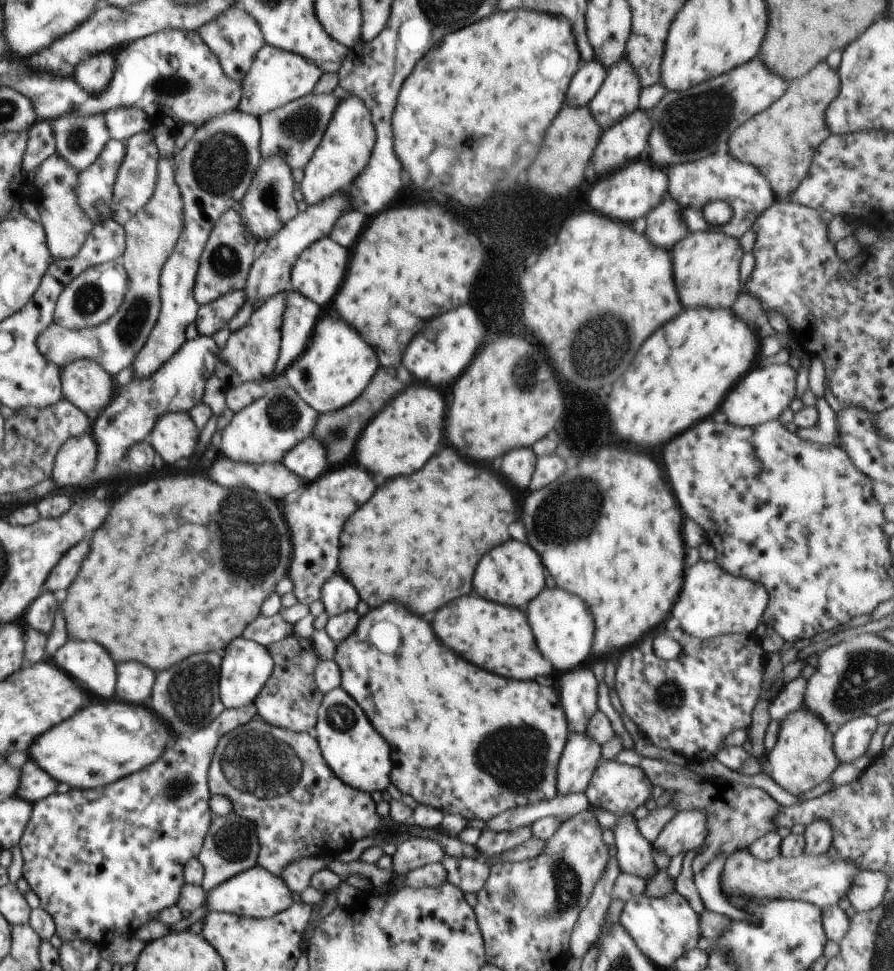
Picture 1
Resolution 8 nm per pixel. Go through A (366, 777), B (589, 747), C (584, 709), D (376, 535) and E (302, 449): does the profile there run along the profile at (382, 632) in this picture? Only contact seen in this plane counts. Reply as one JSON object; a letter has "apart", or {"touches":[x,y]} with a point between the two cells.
{"A":{"touches":[373,727]},"B":{"touches":[558,762]},"C":{"touches":[560,703]},"D":{"touches":[401,605]},"E":"apart"}

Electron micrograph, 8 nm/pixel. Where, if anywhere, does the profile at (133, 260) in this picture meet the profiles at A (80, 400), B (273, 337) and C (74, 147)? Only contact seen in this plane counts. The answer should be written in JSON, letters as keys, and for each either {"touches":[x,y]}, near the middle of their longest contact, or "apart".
{"A":{"touches":[92,360]},"B":"apart","C":"apart"}

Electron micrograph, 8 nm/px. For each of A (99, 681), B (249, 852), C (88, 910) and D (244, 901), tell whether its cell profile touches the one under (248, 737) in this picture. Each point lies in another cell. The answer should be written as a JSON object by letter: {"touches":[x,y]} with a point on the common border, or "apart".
{"A":"apart","B":{"touches":[254,830]},"C":{"touches":[214,750]},"D":{"touches":[268,871]}}

